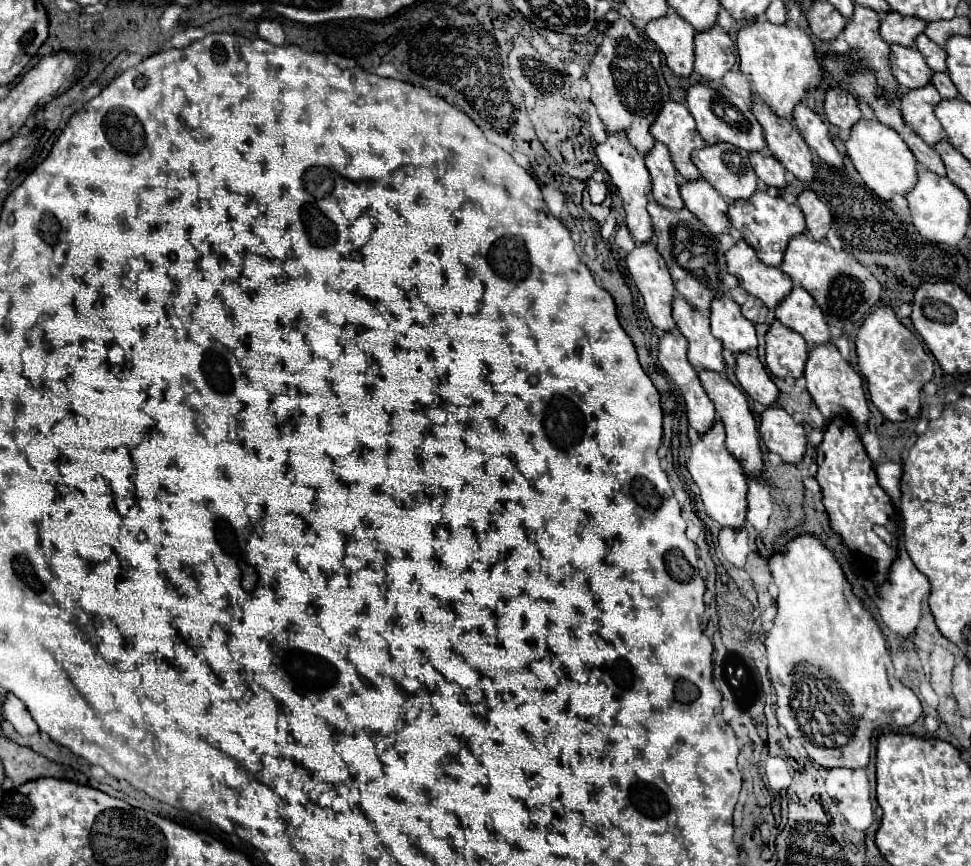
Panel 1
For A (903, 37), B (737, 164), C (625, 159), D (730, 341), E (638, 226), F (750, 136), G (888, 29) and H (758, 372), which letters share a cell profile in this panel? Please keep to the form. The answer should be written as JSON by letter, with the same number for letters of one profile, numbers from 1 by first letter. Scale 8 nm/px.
{"A":1,"B":2,"C":3,"D":4,"E":3,"F":5,"G":1,"H":6}

